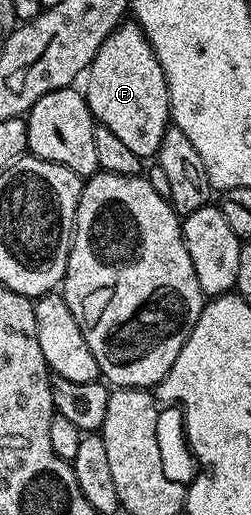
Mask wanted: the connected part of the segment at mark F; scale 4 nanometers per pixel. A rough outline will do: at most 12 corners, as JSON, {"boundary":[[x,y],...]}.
{"boundary":[[137,21],[104,39],[85,74],[95,122],[153,158],[170,88]]}

